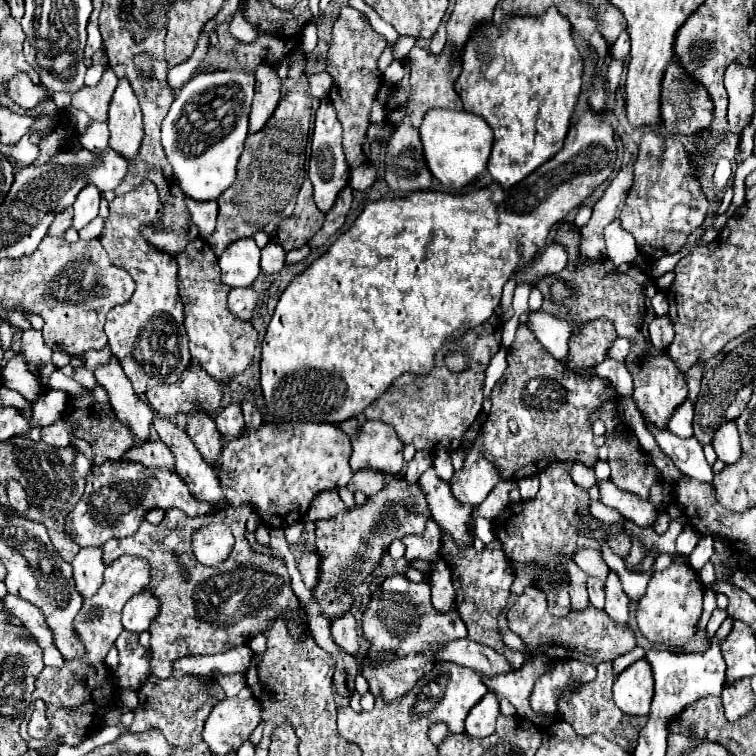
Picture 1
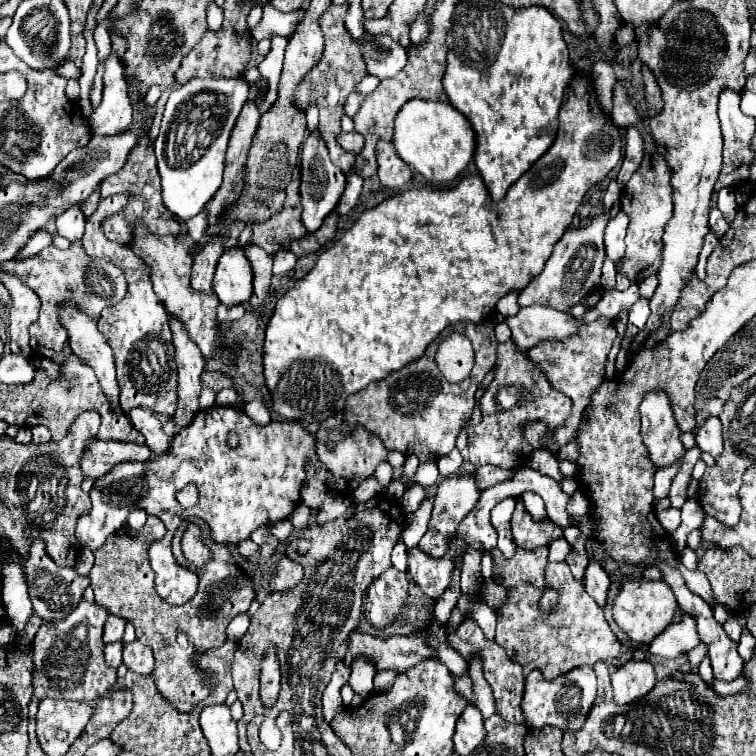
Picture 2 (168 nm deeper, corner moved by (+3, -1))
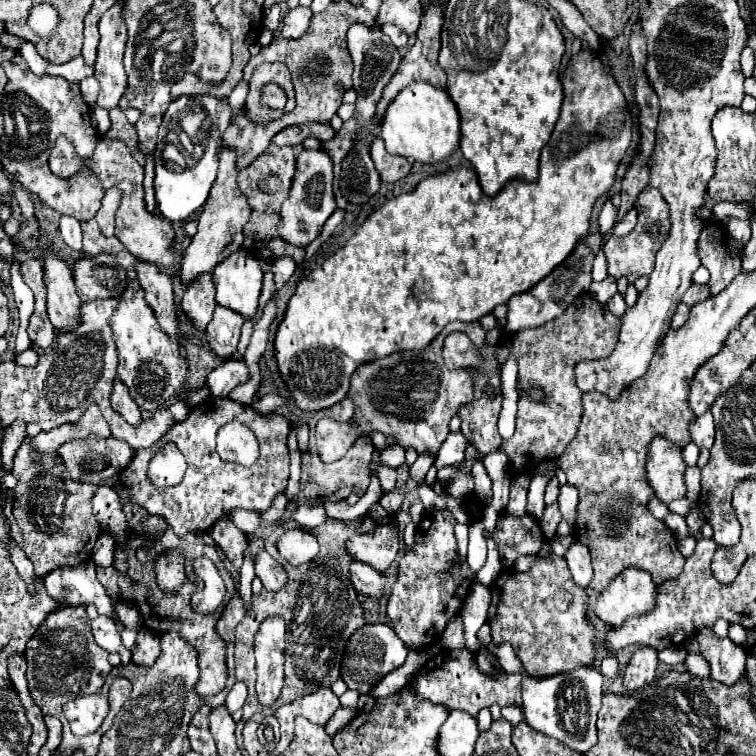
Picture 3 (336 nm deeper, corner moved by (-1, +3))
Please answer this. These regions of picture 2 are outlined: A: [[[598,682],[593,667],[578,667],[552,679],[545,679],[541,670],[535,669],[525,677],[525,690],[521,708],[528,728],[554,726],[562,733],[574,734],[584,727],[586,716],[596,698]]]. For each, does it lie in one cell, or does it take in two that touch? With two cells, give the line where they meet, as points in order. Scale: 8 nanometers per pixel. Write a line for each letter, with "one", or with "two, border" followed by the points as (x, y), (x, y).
A: one

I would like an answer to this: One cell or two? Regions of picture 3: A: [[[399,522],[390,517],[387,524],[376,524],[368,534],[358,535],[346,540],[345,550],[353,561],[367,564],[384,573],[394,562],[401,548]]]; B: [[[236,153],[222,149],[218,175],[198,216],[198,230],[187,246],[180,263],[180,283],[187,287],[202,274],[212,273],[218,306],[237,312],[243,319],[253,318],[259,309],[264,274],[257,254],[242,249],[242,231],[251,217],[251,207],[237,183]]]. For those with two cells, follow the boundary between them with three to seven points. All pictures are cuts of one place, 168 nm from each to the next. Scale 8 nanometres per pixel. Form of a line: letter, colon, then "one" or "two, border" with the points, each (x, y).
A: one
B: two, border (241, 249), (236, 249), (227, 255), (212, 272)

